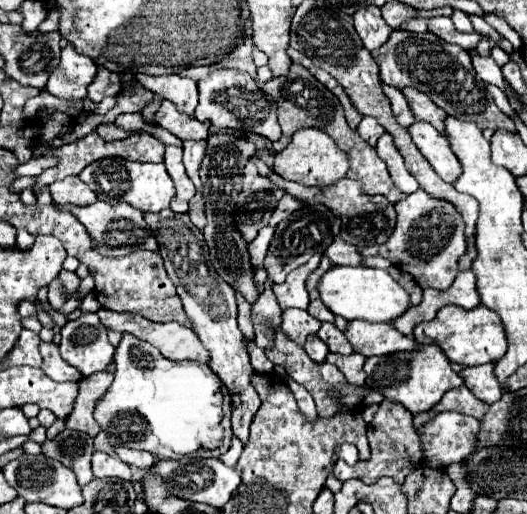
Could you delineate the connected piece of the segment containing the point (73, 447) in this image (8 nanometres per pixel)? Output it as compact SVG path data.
M65 429L57 439L43 443L43 455L61 461L65 467L73 469L81 487L85 487L91 479L91 455L93 455L93 439L85 433L73 433Z

